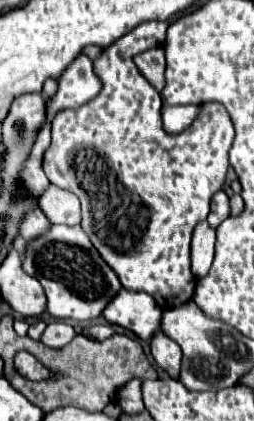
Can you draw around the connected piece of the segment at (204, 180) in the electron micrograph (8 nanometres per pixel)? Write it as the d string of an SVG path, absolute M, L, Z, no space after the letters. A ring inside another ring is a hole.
M144 22L142 26L134 28L130 34L122 36L118 42L114 42L114 46L108 46L102 56L98 60L94 60L94 72L100 76L102 80L102 90L100 94L90 100L88 104L80 106L80 108L74 108L74 110L60 110L54 120L52 120L52 144L50 148L46 150L44 154L44 172L46 176L50 178L52 184L64 188L64 190L70 190L74 192L80 202L82 202L82 230L88 234L88 238L92 240L94 248L102 254L102 258L108 262L108 266L118 274L122 286L126 290L132 290L132 292L146 292L150 294L158 306L162 308L174 308L174 306L182 306L186 304L188 300L192 300L194 296L194 286L196 286L196 276L192 272L192 266L190 266L190 238L192 238L192 230L198 222L206 220L208 214L210 214L210 200L212 196L222 190L224 186L224 178L226 178L226 170L230 166L228 162L228 152L230 152L230 144L234 142L234 126L232 126L232 120L228 116L226 108L219 103L210 102L205 103L200 111L198 118L194 120L194 124L184 130L182 134L166 134L164 128L162 128L162 118L160 118L160 108L162 108L162 99L159 92L156 92L148 80L138 72L136 64L132 62L134 56L148 50L148 48L154 48L158 46L159 42L161 46L165 42L166 28L168 28L168 22Z

